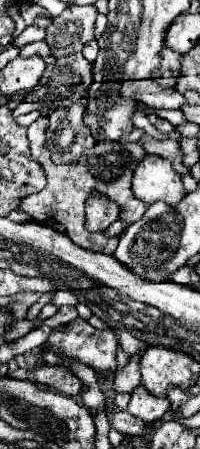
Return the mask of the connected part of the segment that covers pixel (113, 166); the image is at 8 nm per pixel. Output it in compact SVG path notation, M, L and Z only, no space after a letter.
M48 117L36 119L28 127L28 139L30 139L32 157L36 157L36 161L40 161L40 165L44 165L48 183L40 193L28 195L20 203L20 209L30 213L32 219L36 219L38 223L52 225L56 231L66 233L80 247L112 255L116 245L118 245L118 239L110 239L104 233L90 233L84 227L84 205L86 205L86 199L90 197L92 191L100 191L122 207L120 219L124 219L126 223L136 223L144 215L146 203L134 197L134 193L130 189L130 179L132 179L132 165L136 165L136 161L140 161L140 157L146 155L144 149L140 149L140 145L136 145L136 143L120 145L120 143L112 143L112 141L98 141L92 149L86 149L76 159L76 163L56 165L50 159L50 151L46 147L46 129L48 129Z

